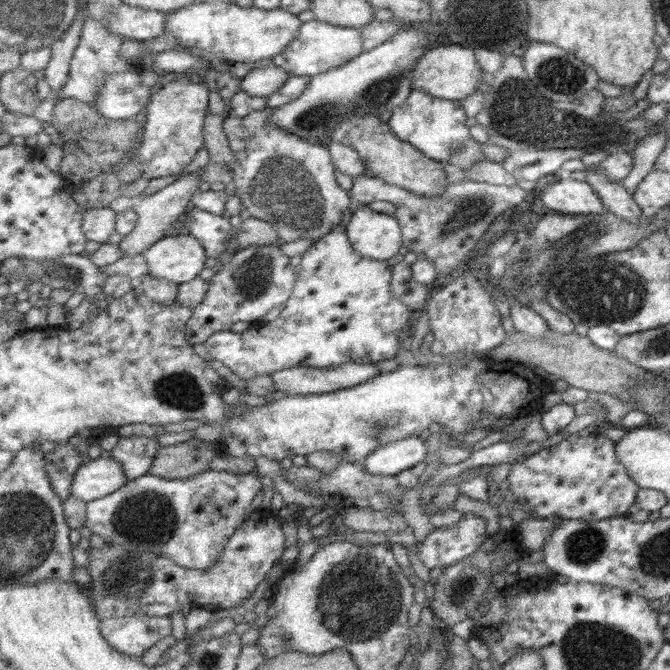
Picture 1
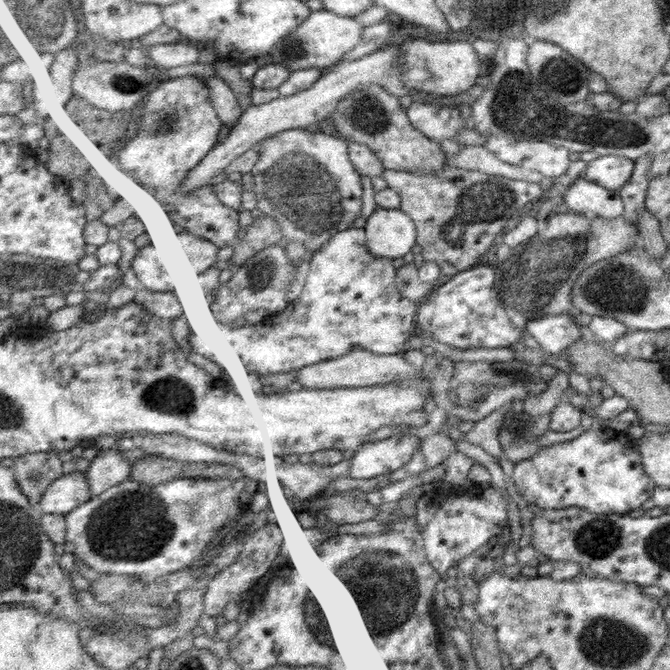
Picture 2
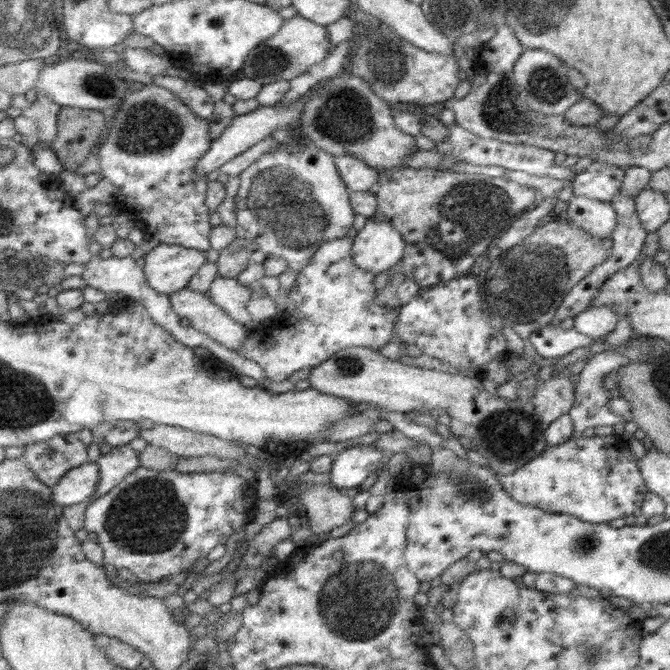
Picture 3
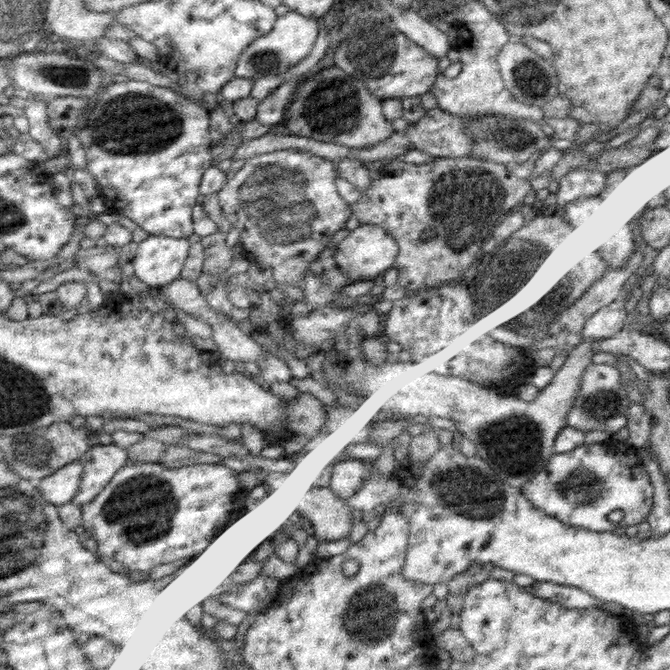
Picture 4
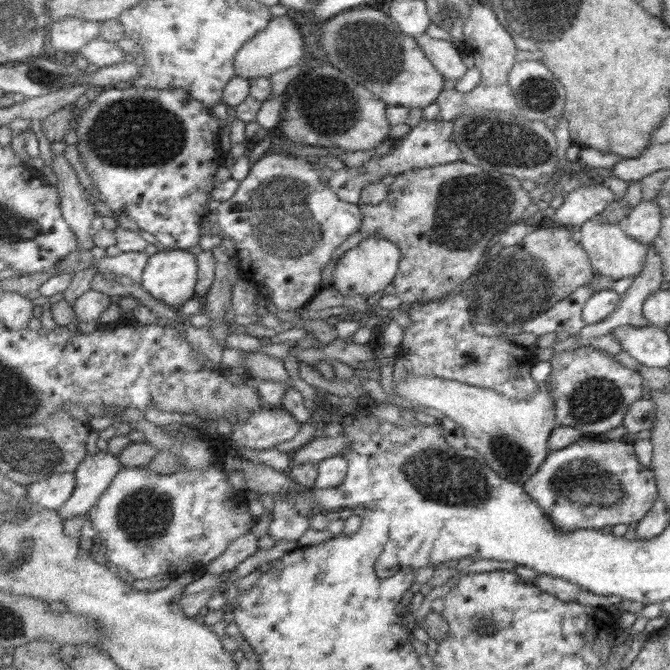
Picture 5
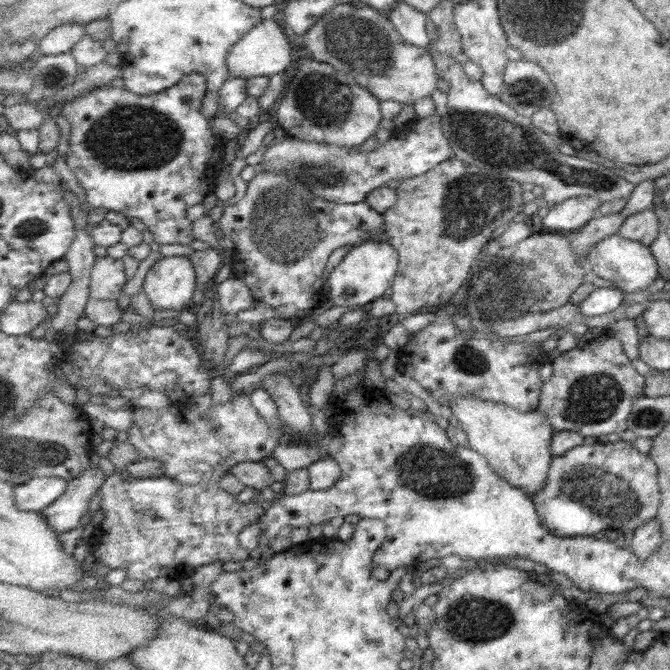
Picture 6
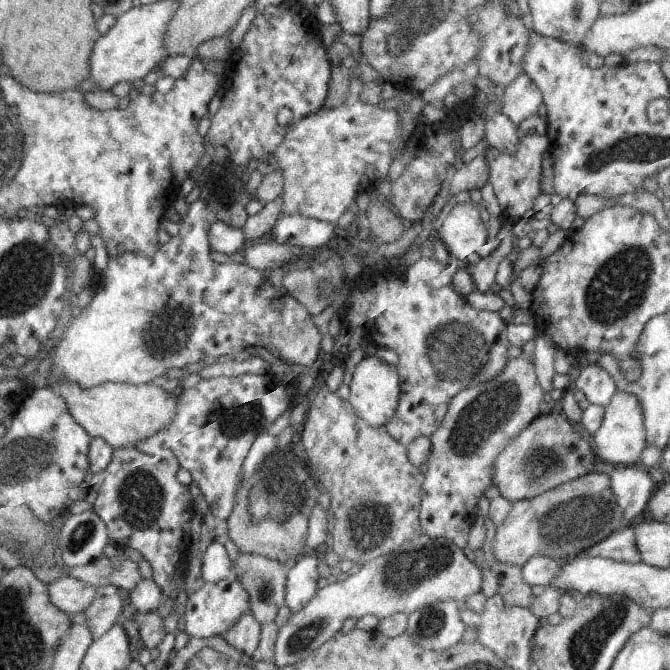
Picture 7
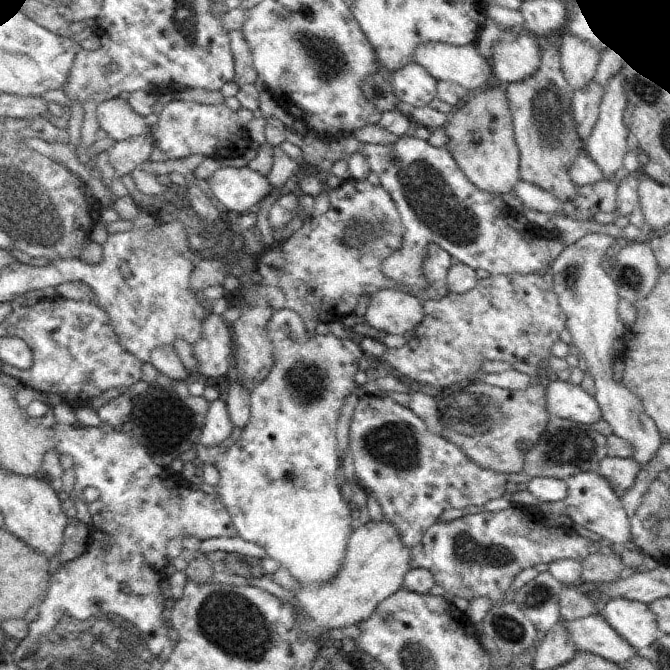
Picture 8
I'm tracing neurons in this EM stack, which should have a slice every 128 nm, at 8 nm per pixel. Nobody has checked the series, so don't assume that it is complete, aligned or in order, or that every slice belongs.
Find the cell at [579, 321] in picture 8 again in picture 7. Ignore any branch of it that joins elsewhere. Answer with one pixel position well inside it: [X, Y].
[422, 570]

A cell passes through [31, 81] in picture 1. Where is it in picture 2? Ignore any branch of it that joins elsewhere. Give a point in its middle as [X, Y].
[8, 99]

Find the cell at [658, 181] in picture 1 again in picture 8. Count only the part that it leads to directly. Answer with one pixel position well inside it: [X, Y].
[620, 473]

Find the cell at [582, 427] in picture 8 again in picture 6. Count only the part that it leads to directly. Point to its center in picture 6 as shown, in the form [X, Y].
[598, 227]

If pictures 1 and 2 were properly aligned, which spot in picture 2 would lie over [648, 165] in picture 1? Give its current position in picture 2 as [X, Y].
[655, 161]

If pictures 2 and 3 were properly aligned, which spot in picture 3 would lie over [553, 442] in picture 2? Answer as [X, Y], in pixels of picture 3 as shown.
[545, 447]

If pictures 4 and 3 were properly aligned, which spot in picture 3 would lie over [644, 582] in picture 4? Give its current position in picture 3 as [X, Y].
[638, 575]

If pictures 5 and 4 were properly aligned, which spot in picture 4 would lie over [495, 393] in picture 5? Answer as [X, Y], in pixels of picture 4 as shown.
[500, 398]

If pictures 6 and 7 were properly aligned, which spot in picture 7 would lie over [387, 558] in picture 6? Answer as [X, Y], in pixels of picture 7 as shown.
[117, 247]

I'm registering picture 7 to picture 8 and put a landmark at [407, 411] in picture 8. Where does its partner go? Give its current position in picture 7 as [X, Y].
[276, 412]

